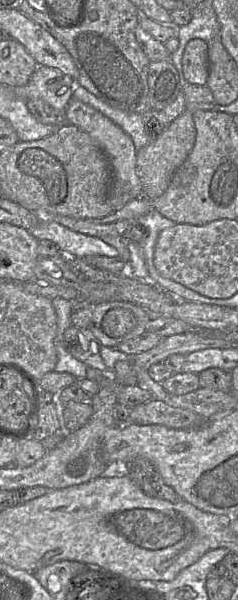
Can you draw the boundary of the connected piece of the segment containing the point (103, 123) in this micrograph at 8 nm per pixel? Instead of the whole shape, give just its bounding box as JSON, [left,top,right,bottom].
[63,98,142,212]

